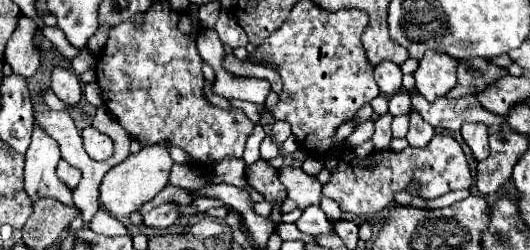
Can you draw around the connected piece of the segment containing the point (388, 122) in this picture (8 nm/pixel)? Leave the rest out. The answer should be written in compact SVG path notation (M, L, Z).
M390 112L388 114L382 114L376 120L376 132L372 136L376 150L388 150L390 148L390 140L392 140L392 120L394 120L394 116Z

